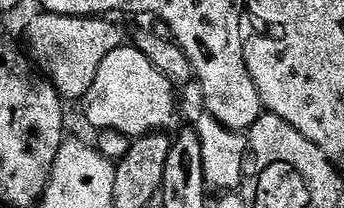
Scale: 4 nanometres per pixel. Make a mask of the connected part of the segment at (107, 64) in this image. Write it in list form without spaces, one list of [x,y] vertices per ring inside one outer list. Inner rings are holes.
[[[133,45],[117,47],[104,57],[83,94],[82,105],[93,130],[114,131],[135,139],[141,135],[168,131],[174,123],[174,85]]]

